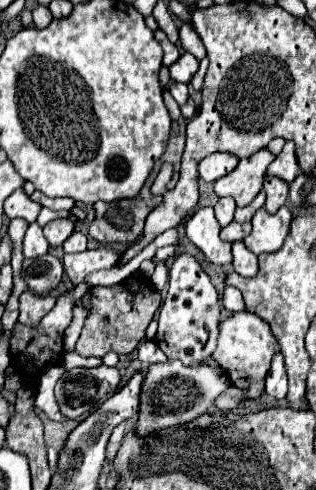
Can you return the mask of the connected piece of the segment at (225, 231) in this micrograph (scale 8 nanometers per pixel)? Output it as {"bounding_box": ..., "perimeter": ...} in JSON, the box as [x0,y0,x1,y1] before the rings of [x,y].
{"bounding_box":[220,222,252,242],"perimeter":[[[230,222],[226,228],[222,228],[220,238],[224,242],[236,242],[236,240],[244,240],[248,236],[248,232],[252,230],[252,224],[238,224],[238,222]]]}

